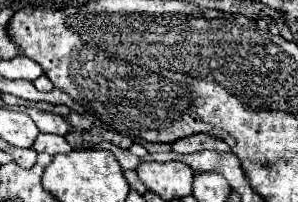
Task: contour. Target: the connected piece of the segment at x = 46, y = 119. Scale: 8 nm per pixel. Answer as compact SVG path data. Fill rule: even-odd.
M22 106L20 110L34 120L34 124L38 126L40 132L54 132L54 134L64 136L64 134L70 130L66 118L62 118L62 116L54 114L54 112L46 112L46 110L30 108L30 106Z

